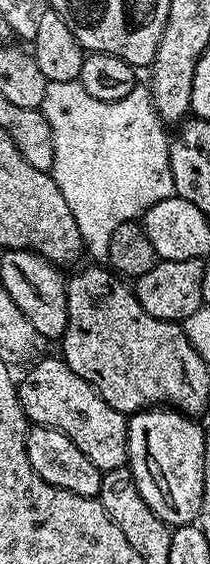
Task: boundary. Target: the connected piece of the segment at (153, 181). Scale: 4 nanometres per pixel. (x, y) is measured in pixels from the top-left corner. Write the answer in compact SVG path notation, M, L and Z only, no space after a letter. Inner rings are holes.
M77 80L49 82L40 111L48 126L52 126L52 175L56 186L60 186L60 194L64 194L64 202L68 202L72 209L72 218L76 218L85 255L90 255L95 265L109 265L108 242L112 242L112 230L116 230L116 226L124 226L124 222L129 220L137 221L146 215L149 208L156 206L156 202L164 202L175 195L170 165L171 137L166 136L167 125L158 117L154 97L146 86L135 86L132 94L116 102L104 102L100 98L92 98L92 94L88 94Z

